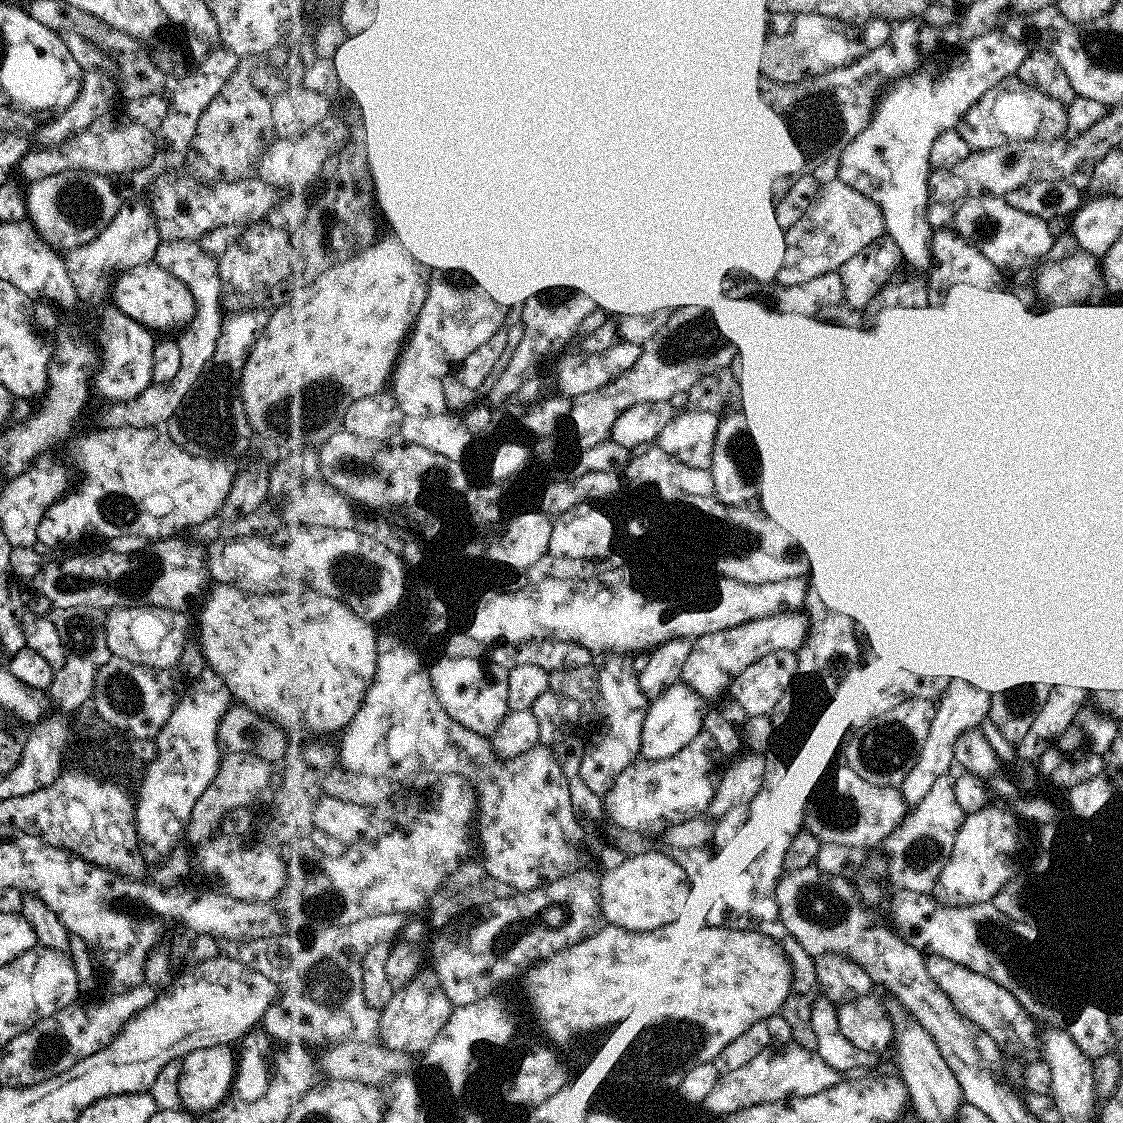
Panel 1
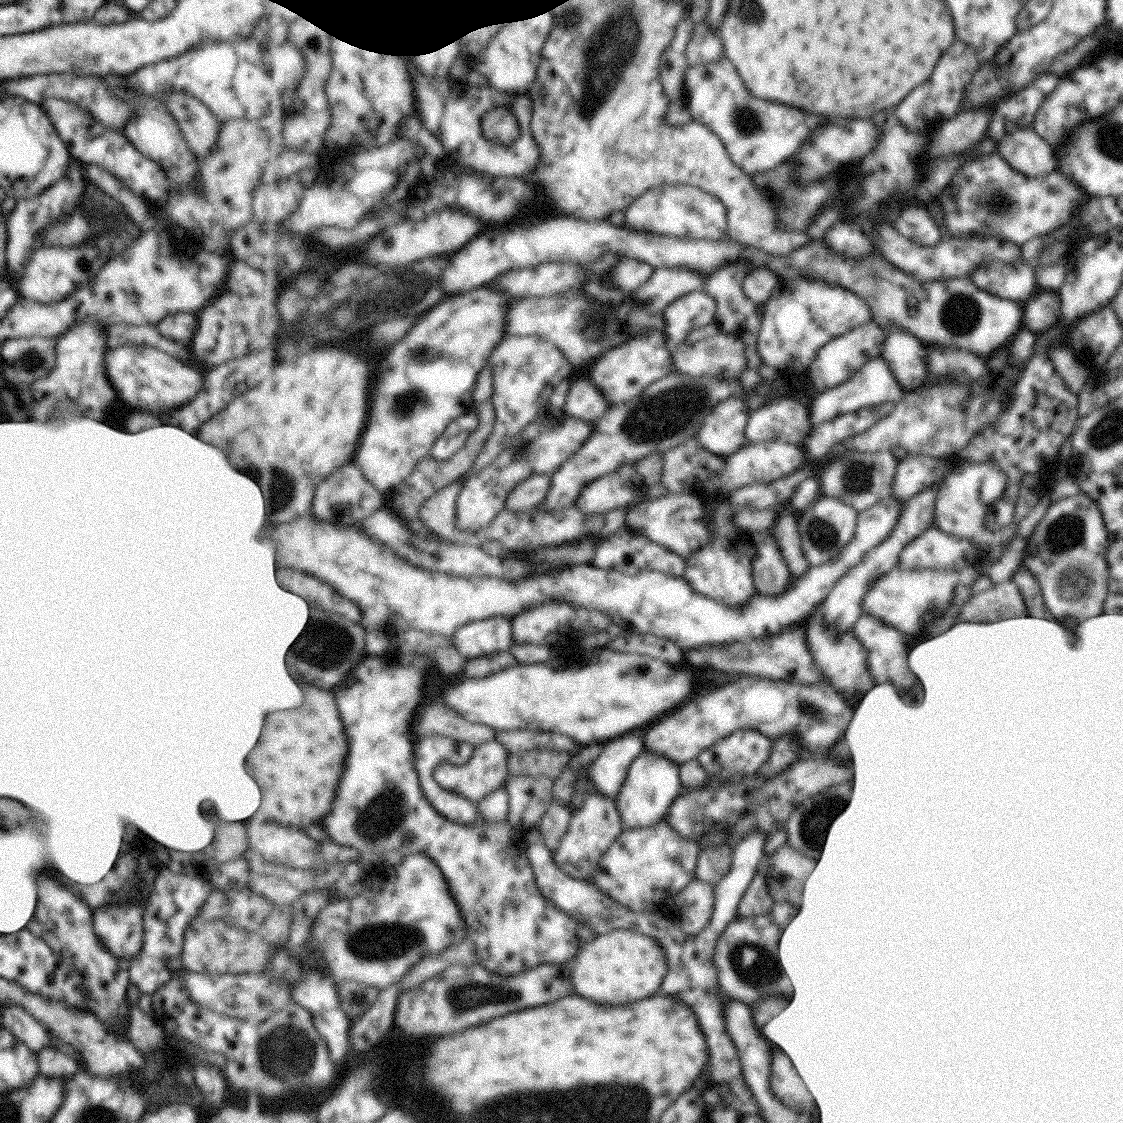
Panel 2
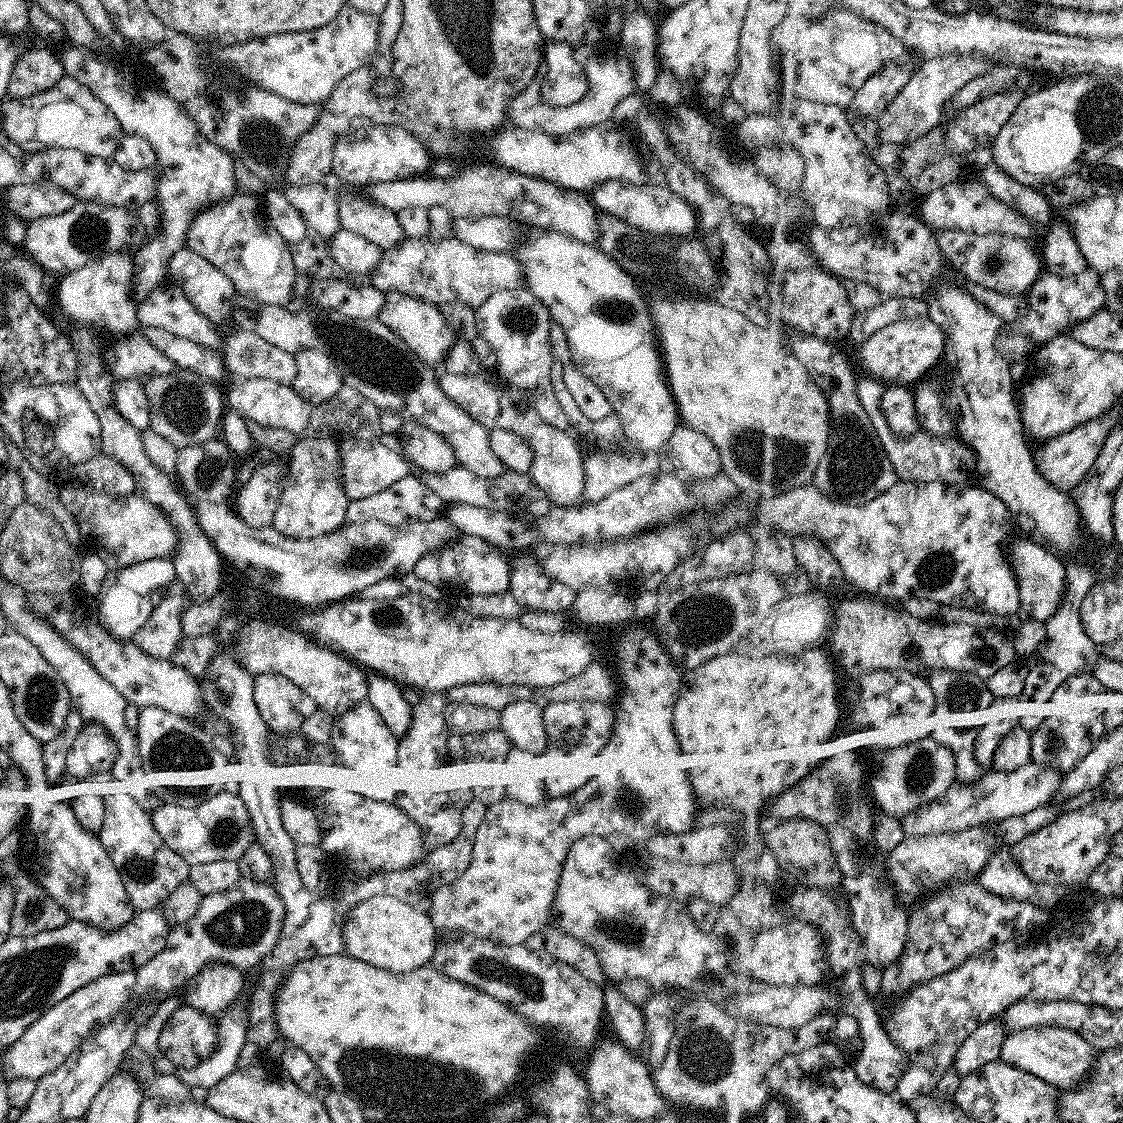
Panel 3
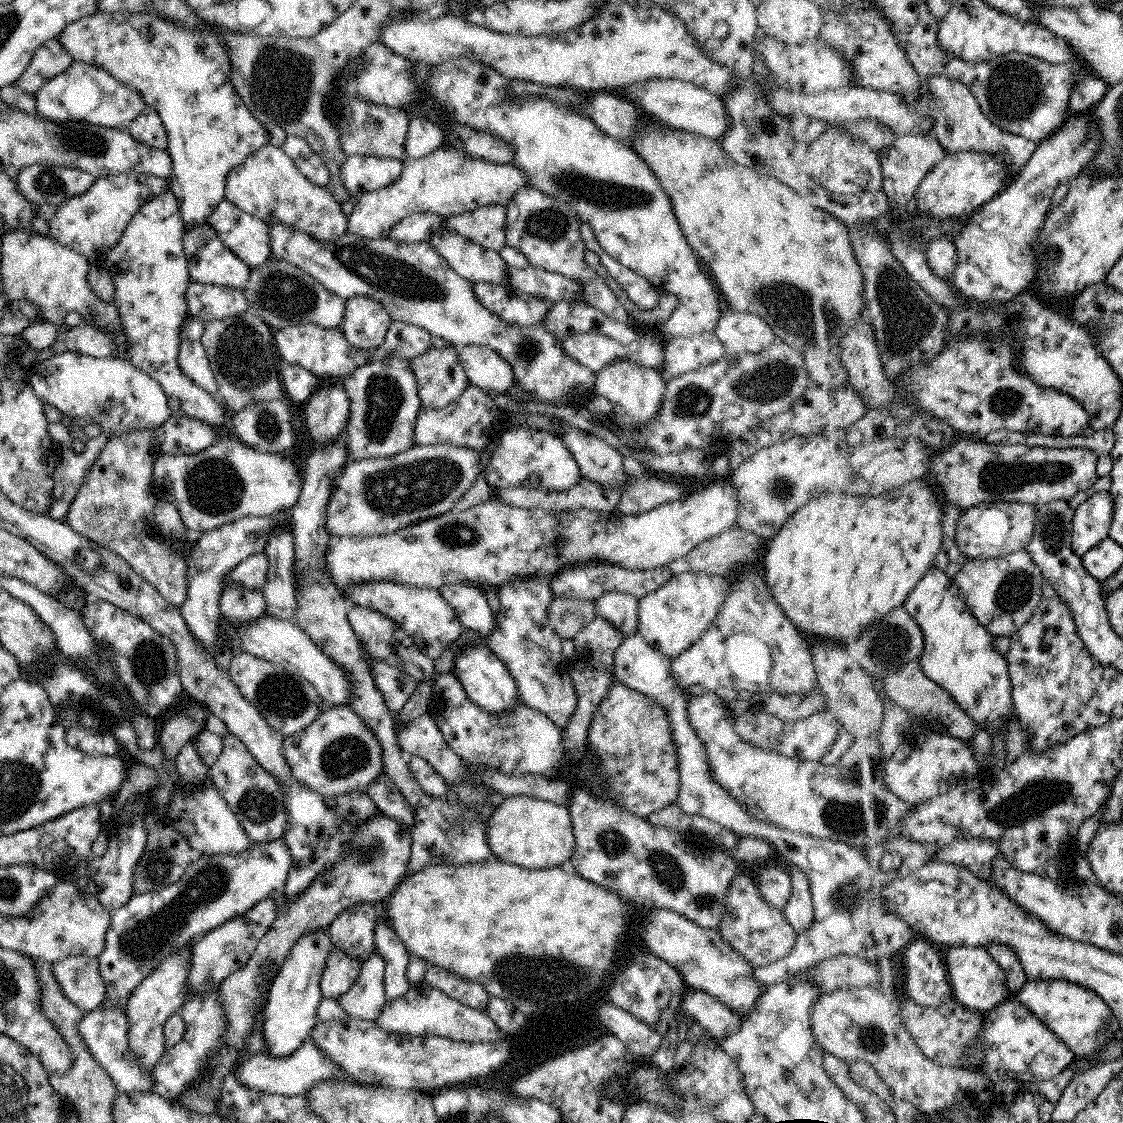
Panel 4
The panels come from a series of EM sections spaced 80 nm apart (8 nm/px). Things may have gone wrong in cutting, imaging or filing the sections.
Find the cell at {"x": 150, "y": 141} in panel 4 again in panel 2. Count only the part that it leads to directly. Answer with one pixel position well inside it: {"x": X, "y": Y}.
{"x": 917, "y": 223}

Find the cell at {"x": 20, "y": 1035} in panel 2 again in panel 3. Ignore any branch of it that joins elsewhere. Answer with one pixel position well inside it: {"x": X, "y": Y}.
{"x": 985, "y": 1045}

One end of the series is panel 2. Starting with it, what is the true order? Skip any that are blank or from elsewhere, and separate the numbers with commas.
2, 3, 1, 4

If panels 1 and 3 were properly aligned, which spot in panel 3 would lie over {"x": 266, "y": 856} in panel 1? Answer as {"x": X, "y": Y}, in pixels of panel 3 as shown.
{"x": 774, "y": 935}

